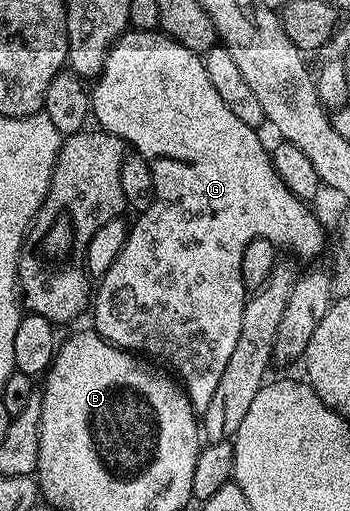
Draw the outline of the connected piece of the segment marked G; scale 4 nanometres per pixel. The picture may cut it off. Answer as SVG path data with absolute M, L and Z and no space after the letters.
M138 29L126 31L109 49L103 71L97 76L91 85L91 117L94 122L98 121L100 128L106 133L113 133L126 146L132 147L141 154L143 159L151 167L151 175L155 175L155 203L146 213L136 214L134 225L128 226L125 242L111 267L105 273L100 274L101 286L96 286L95 296L91 301L91 314L93 313L92 328L104 341L118 345L121 349L128 349L134 355L140 355L158 366L164 367L170 374L179 378L185 394L193 405L193 412L203 415L207 406L211 403L211 395L215 395L215 387L223 370L227 368L227 362L231 360L231 350L235 347L235 339L239 328L239 313L237 305L237 293L239 294L239 282L241 279L241 264L243 263L243 251L255 239L267 239L272 245L282 250L290 249L297 257L309 261L317 257L325 249L325 229L321 221L309 210L310 206L296 197L279 179L279 175L273 166L270 150L265 149L261 142L261 133L256 129L247 127L247 123L241 122L231 107L223 103L219 91L211 84L211 75L207 75L207 67L202 54L195 51L187 51L183 43L171 39L167 34L154 31L139 31Z

